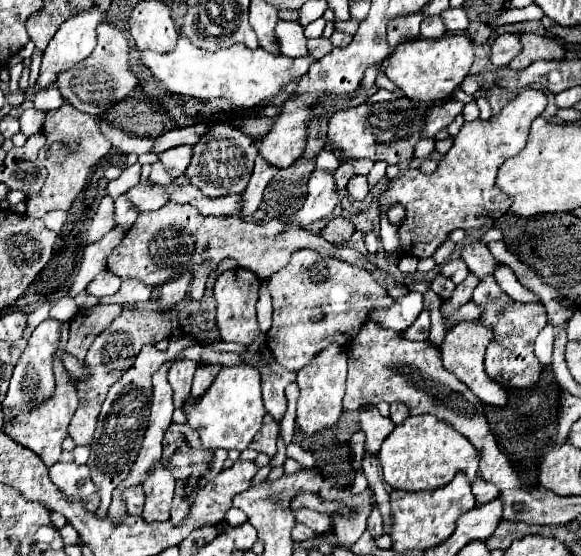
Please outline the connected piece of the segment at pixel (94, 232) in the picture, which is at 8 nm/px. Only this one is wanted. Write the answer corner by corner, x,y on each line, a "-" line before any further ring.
106,195
106,197
100,201
100,207
98,207
94,219
92,219
92,225
90,225
88,235
86,235
86,245
90,245
90,243
102,239
108,231
114,229
114,225
116,225
116,223
114,223
114,199

